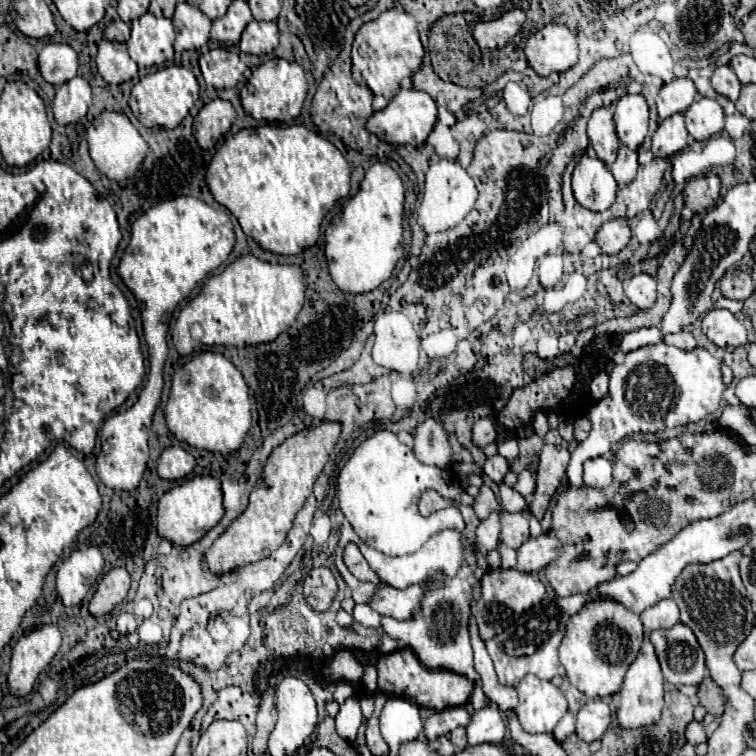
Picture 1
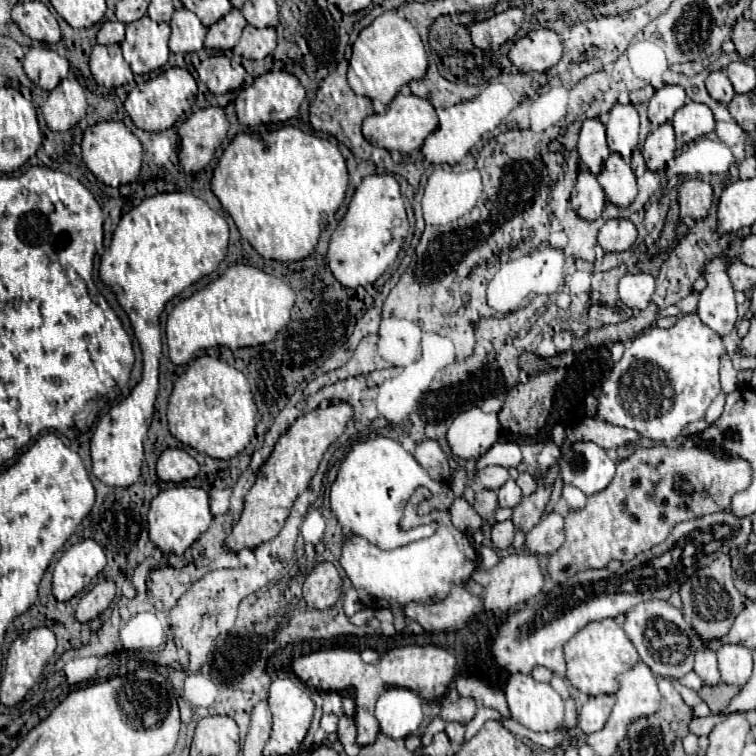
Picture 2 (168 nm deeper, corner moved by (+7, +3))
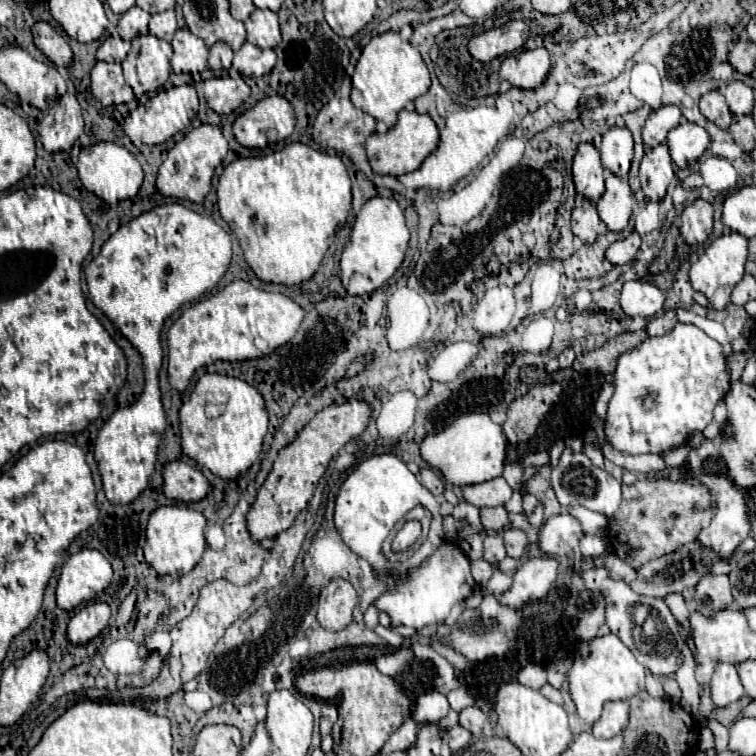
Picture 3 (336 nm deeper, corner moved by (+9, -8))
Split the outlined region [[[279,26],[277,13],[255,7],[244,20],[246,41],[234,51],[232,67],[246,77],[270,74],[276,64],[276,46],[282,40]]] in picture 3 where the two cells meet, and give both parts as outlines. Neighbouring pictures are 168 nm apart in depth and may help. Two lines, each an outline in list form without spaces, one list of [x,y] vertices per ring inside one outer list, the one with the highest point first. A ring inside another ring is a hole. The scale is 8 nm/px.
[[[255,7],[249,18],[244,20],[246,41],[258,48],[276,49],[282,40],[279,26],[277,13]]]
[[[245,41],[242,46],[234,51],[232,67],[243,76],[262,77],[270,74],[276,64],[274,48],[258,48]]]

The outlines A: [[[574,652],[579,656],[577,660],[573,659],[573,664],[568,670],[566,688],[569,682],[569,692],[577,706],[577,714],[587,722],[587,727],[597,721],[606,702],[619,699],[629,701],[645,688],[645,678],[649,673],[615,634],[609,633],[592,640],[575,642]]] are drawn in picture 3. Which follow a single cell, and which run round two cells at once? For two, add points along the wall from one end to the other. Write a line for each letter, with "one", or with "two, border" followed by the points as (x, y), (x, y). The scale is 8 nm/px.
A: one

